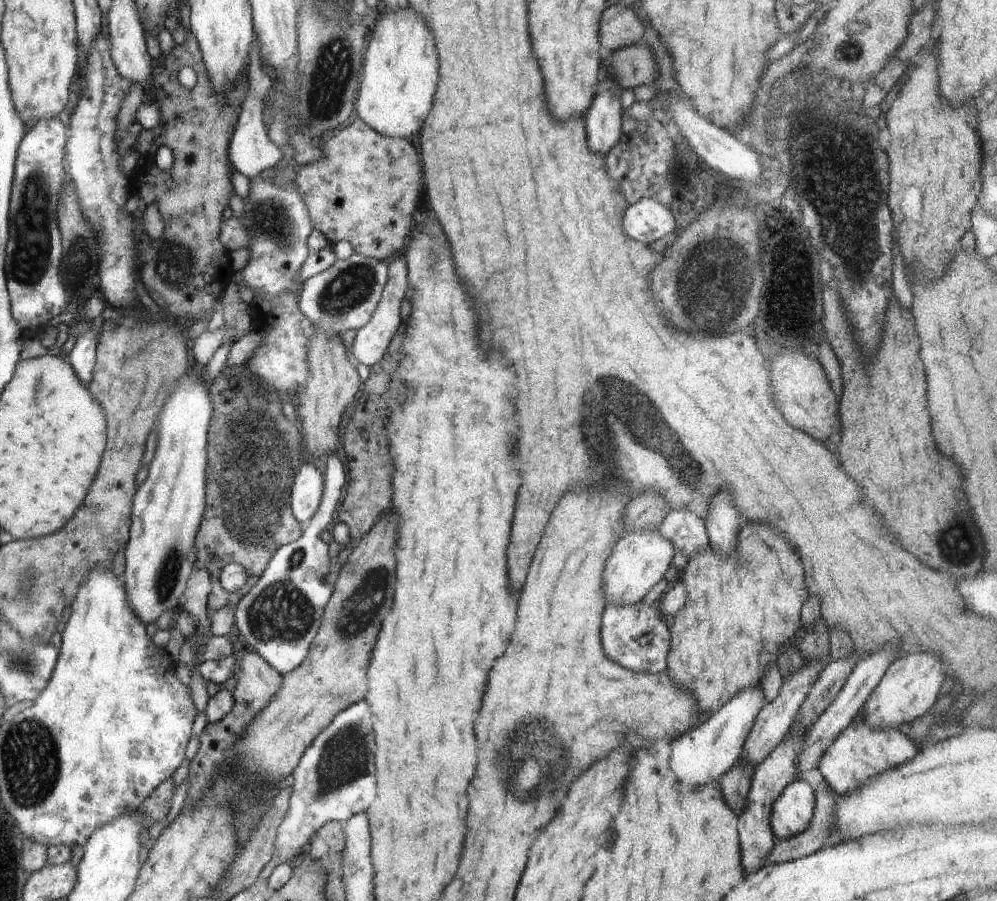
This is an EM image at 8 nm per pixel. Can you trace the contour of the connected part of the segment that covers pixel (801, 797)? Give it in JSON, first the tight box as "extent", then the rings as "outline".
{"extent":[770,780,814,840],"outline":[[[805,780],[788,784],[776,799],[770,815],[770,826],[776,840],[802,834],[812,820],[814,806],[814,791]]]}

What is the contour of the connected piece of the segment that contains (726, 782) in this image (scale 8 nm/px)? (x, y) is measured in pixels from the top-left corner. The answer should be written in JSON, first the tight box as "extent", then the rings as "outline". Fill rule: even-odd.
{"extent":[718,756,755,817],"outline":[[[741,756],[738,762],[718,780],[720,790],[724,795],[724,800],[728,808],[730,808],[737,817],[739,817],[746,808],[746,801],[748,800],[754,771],[755,767],[750,766],[750,764],[744,760],[744,757]]]}

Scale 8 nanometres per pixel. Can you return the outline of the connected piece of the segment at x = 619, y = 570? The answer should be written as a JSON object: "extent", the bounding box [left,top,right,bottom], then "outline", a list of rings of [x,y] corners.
{"extent":[604,530,674,606],"outline":[[[632,530],[621,535],[616,542],[606,566],[604,566],[604,592],[606,604],[630,606],[640,602],[660,580],[672,565],[674,545],[666,540],[659,530]]]}

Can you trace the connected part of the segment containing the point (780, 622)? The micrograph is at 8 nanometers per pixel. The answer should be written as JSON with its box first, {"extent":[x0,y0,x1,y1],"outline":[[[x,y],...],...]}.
{"extent":[666,522,809,715],"outline":[[[742,522],[736,548],[730,556],[722,556],[708,545],[701,554],[690,556],[680,580],[686,587],[687,598],[669,627],[671,647],[666,671],[672,684],[684,692],[692,692],[701,713],[715,715],[727,700],[732,700],[744,688],[758,689],[766,676],[766,669],[777,662],[783,646],[799,637],[801,608],[809,595],[804,567],[796,548],[770,526]]]}

